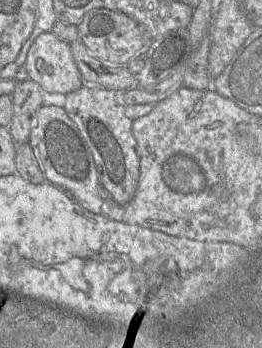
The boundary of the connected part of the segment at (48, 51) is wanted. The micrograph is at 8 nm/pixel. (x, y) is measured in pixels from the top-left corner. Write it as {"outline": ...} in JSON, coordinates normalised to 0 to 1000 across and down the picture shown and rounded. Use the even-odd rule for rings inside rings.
{"outline":[[[195,89],[168,92],[134,112],[92,190],[107,221],[191,267],[256,270],[324,239],[279,167],[267,126]]]}

